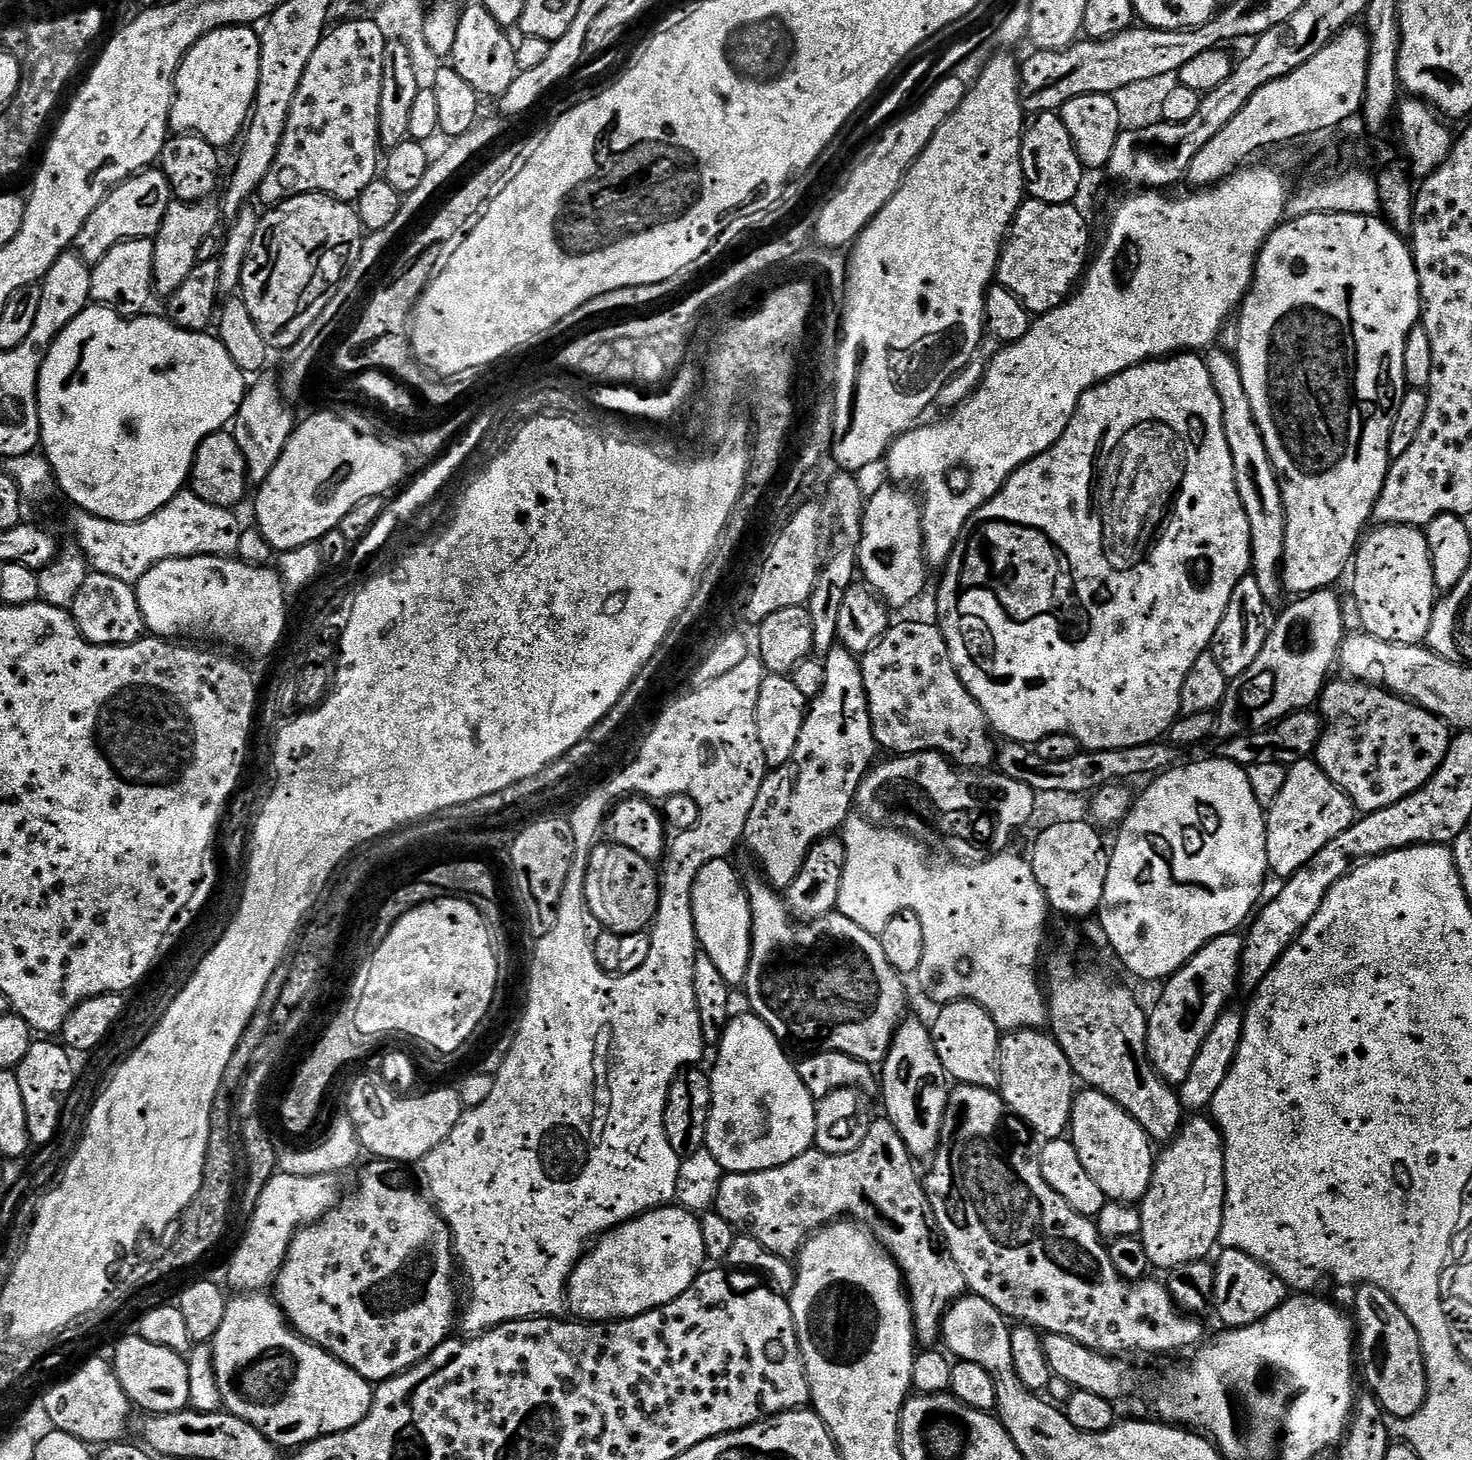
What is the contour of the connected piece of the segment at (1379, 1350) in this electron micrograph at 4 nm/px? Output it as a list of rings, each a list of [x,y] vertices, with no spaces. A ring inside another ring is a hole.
[[[1362,1284],[1355,1289],[1356,1312],[1354,1320],[1358,1325],[1358,1344],[1376,1363],[1380,1376],[1372,1380],[1375,1399],[1379,1400],[1385,1413],[1396,1420],[1405,1420],[1424,1405],[1428,1396],[1428,1373],[1424,1370],[1424,1351],[1412,1325],[1412,1317],[1407,1316],[1382,1290],[1373,1284]]]

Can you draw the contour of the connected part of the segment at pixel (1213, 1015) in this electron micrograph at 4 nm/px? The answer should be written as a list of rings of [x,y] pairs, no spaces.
[[[1231,932],[1202,946],[1202,950],[1198,950],[1186,966],[1168,977],[1160,1001],[1150,1008],[1148,1053],[1156,1072],[1169,1084],[1178,1086],[1186,1082],[1190,1066],[1194,1066],[1198,1050],[1202,1050],[1202,1042],[1206,1042],[1206,1034],[1210,1034],[1218,1018],[1229,1007],[1228,999],[1237,995],[1244,942],[1243,935]]]

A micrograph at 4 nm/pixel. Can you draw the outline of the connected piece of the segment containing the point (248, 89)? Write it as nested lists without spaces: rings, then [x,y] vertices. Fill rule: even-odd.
[[[229,26],[216,28],[206,34],[192,47],[176,72],[176,95],[172,97],[172,112],[168,123],[173,133],[189,132],[206,138],[218,150],[227,144],[235,145],[245,131],[245,125],[252,115],[259,88],[260,37],[252,26]]]

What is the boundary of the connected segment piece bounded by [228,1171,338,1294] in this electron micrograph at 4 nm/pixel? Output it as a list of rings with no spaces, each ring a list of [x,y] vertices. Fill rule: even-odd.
[[[277,1171],[254,1202],[252,1221],[228,1264],[228,1280],[240,1294],[256,1294],[275,1281],[290,1250],[292,1237],[306,1224],[316,1224],[335,1208],[336,1176],[299,1176]]]

